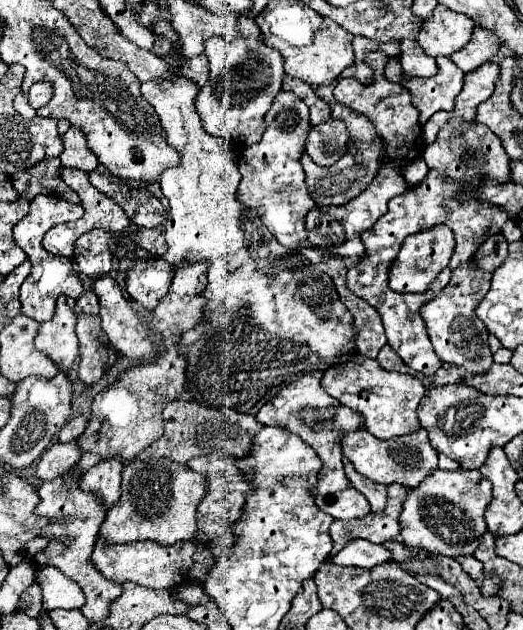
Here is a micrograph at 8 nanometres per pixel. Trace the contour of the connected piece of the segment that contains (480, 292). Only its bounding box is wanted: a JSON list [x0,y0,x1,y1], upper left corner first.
[421,261,493,375]

